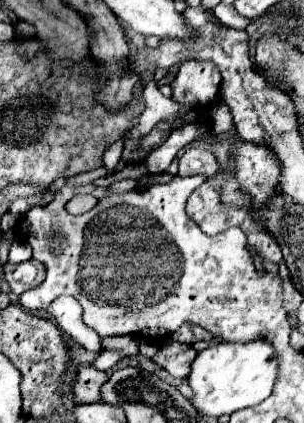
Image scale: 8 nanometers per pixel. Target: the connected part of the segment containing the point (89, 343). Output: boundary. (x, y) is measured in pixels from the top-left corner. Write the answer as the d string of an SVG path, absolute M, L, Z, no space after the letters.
M61 296L53 304L49 304L47 314L57 322L57 326L71 340L79 342L87 350L101 352L101 338L97 336L97 332L93 332L89 326L83 324L83 320L81 320L81 306L75 300L73 302L65 302L65 300L73 300L73 298L71 296Z

